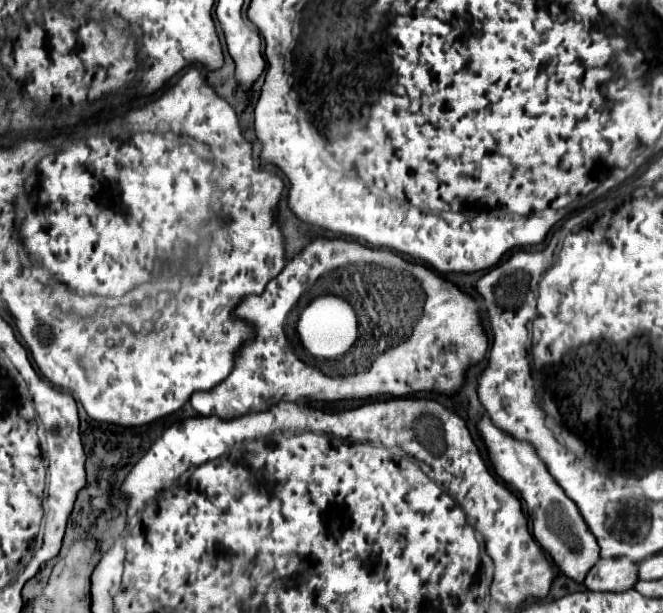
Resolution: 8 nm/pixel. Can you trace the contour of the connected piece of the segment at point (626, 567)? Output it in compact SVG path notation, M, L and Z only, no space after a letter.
M627 557L601 559L587 575L589 591L629 591L639 579L639 567Z

